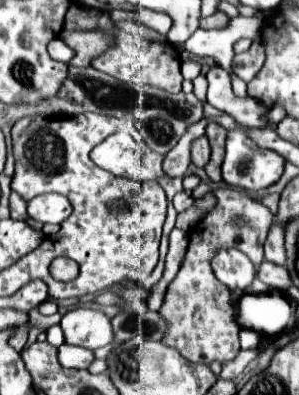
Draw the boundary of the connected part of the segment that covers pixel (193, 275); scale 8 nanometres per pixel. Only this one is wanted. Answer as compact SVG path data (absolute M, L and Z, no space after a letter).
M221 185L213 191L217 203L215 207L189 231L189 247L185 253L185 259L181 263L181 269L177 273L177 277L171 281L171 285L167 287L165 293L165 303L161 307L161 315L167 319L169 327L167 327L167 339L163 341L169 347L175 347L181 351L181 355L185 359L189 359L191 363L204 363L209 365L213 361L221 363L232 360L240 351L239 331L240 326L235 321L234 302L231 299L230 290L223 284L211 269L211 259L219 249L229 249L235 247L239 251L243 251L253 263L261 263L263 261L263 243L267 239L269 227L273 225L273 213L259 201L247 197L245 193L241 193L239 189L233 189L229 185Z

